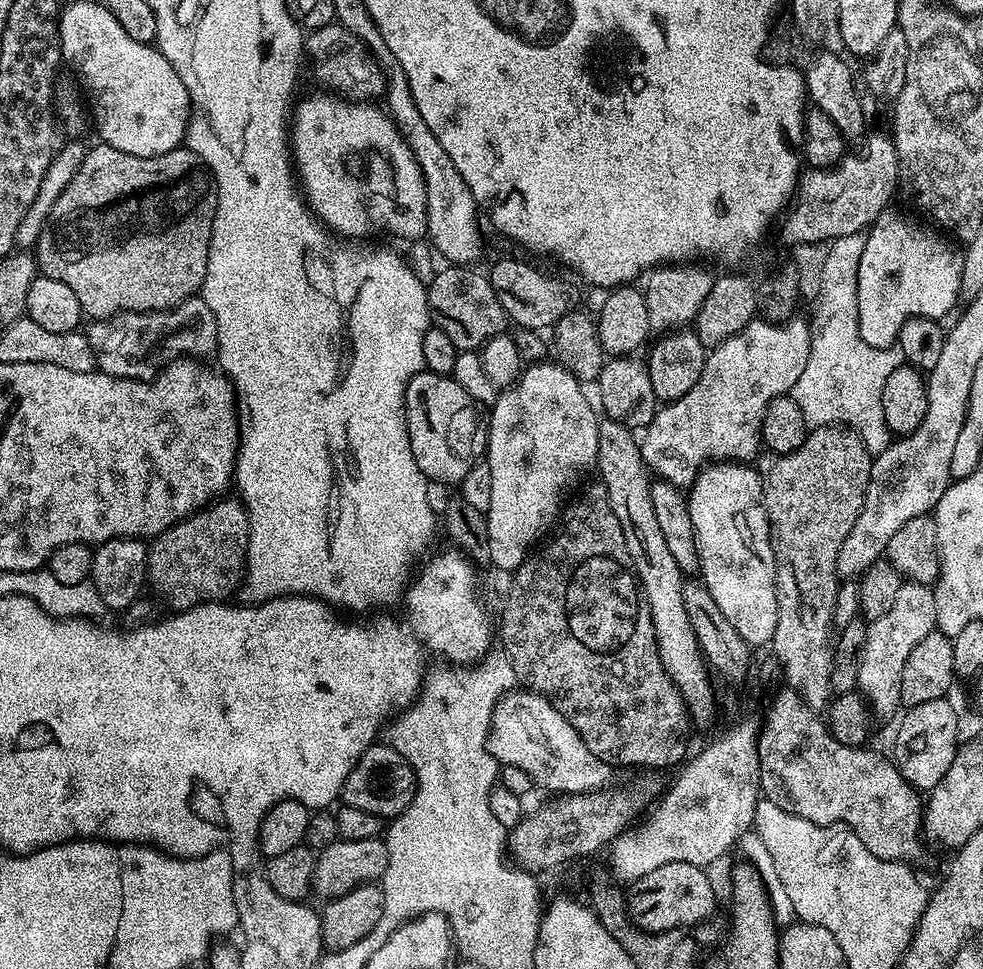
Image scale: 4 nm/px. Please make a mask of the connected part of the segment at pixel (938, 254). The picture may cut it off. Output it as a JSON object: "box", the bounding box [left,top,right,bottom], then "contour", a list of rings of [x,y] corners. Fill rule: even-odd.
{"box":[858,210,962,348],"contour":[[[885,210],[870,225],[864,237],[862,258],[858,262],[858,330],[862,338],[875,348],[890,348],[897,343],[902,326],[910,318],[921,316],[927,320],[940,320],[960,300],[962,282],[961,249],[951,239],[943,240],[939,231],[931,232],[912,220],[907,220],[900,212]]]}

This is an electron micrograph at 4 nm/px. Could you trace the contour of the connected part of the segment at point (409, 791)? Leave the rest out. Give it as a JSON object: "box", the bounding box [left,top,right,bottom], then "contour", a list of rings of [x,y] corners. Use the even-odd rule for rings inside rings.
{"box":[340,742,416,818],"contour":[[[377,742],[368,747],[360,761],[350,770],[340,791],[340,800],[349,808],[366,810],[381,818],[395,818],[416,796],[416,769],[407,758],[398,754],[387,742]]]}

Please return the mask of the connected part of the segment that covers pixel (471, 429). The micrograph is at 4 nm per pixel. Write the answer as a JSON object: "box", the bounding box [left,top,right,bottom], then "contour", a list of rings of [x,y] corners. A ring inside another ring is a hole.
{"box":[404,371,488,485],"contour":[[[430,371],[414,374],[404,391],[404,413],[406,414],[406,430],[410,438],[410,450],[414,454],[414,462],[418,462],[418,470],[428,477],[429,481],[440,484],[459,485],[460,481],[470,474],[470,470],[481,463],[488,447],[488,420],[480,417],[481,405],[458,386],[451,376],[439,376]]]}

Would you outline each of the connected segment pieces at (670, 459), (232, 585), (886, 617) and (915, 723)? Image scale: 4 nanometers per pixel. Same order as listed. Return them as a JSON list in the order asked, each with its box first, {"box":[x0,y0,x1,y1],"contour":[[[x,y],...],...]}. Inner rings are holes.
[{"box":[640,319,813,486],"contour":[[[798,319],[783,323],[751,320],[738,334],[707,353],[698,382],[682,398],[657,407],[640,440],[640,453],[653,477],[690,486],[700,469],[713,462],[757,459],[766,406],[776,396],[789,395],[806,370],[813,329],[807,319]]]},{"box":[146,498,248,613],"contour":[[[228,498],[217,499],[211,506],[205,507],[203,510],[193,512],[191,516],[188,516],[185,520],[178,521],[173,528],[166,529],[151,541],[148,550],[148,575],[146,580],[149,585],[153,584],[153,586],[156,587],[157,594],[160,595],[170,607],[172,607],[171,611],[173,613],[184,612],[188,608],[193,608],[199,604],[227,601],[229,597],[231,597],[228,595],[230,595],[231,592],[234,592],[234,590],[239,589],[242,583],[242,577],[248,558],[248,511],[244,509],[243,503],[241,503],[239,499],[224,499]]]},{"box":[856,583,936,717],"contour":[[[901,583],[894,606],[882,614],[882,618],[867,625],[868,633],[864,649],[860,651],[860,665],[856,686],[861,696],[868,701],[869,709],[877,717],[892,716],[901,711],[900,679],[902,666],[910,658],[910,650],[922,642],[936,628],[936,611],[934,610],[934,591],[929,585]]]},{"box":[892,697,958,792],"contour":[[[947,697],[930,699],[901,715],[892,758],[908,784],[922,792],[931,791],[941,781],[958,751],[958,714],[950,701]]]}]

